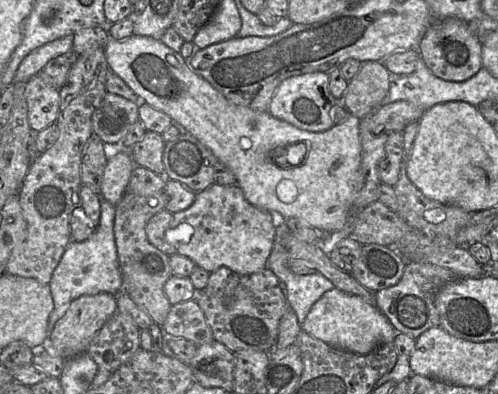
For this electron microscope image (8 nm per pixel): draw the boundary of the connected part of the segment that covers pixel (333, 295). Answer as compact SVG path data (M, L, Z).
M335 287L315 302L301 327L309 335L330 346L360 355L368 354L382 344L393 342L397 334L376 306Z

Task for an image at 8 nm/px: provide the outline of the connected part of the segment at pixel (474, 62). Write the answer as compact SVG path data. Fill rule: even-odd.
M456 18L434 20L421 39L417 51L427 68L436 77L446 81L465 81L482 67L480 38L471 33L466 22Z

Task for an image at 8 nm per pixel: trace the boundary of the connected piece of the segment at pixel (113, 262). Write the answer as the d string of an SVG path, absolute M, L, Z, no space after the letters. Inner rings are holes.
M100 197L100 222L95 232L82 242L71 240L67 245L50 280L53 309L48 320L48 332L70 303L80 296L102 292L117 295L122 290L123 278L114 237L115 210L116 205Z

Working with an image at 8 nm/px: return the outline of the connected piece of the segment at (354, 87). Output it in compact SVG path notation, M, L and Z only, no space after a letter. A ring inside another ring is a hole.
M365 61L348 81L341 100L346 110L362 118L380 106L389 91L392 75L382 61Z

